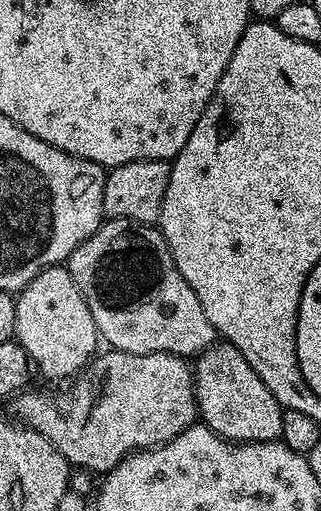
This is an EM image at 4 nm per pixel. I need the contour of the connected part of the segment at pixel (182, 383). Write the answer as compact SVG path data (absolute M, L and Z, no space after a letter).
M113 350L104 352L95 355L92 361L93 367L98 367L98 376L90 372L91 370L86 370L73 377L69 385L71 388L66 392L66 405L63 408L58 405L56 397L49 396L46 392L23 390L16 396L17 419L42 432L44 438L48 438L48 442L52 442L52 446L60 450L67 464L90 474L111 472L131 452L159 448L161 444L166 444L172 438L176 438L176 434L189 428L200 416L198 400L194 397L194 373L191 365L183 357L173 356L167 352L156 354L128 354Z

